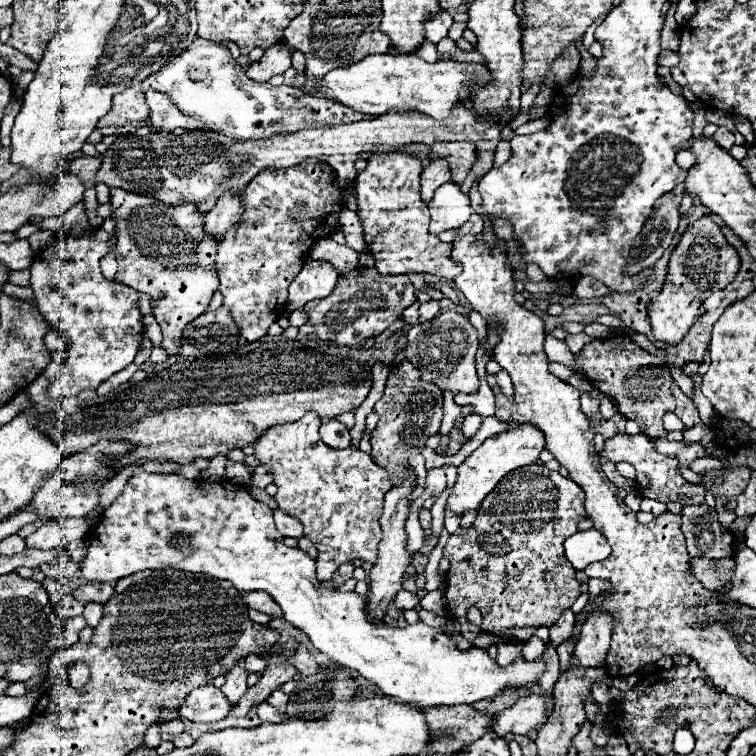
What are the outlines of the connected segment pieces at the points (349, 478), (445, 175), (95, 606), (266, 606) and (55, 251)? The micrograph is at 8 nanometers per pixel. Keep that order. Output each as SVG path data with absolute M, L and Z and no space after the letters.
M308 412L296 422L272 426L252 446L278 486L274 500L282 512L296 516L304 526L304 536L318 548L316 570L318 580L330 580L340 564L352 558L376 562L378 542L382 538L380 514L384 508L384 494L392 488L388 474L372 462L372 458L358 450L336 450L326 446L318 434L320 418Z
M442 158L430 160L430 164L426 166L426 170L422 172L422 188L420 188L420 196L424 202L432 200L432 194L438 186L442 186L444 182L450 182L452 172L448 170L448 162L444 162Z
M88 602L88 604L84 606L84 618L86 618L88 626L92 626L92 628L100 622L102 614L104 614L104 606L98 604L98 602Z
M250 592L246 596L246 604L258 612L272 616L272 618L282 618L280 606L276 606L276 602L272 602L272 598L268 598L268 594L264 594L264 592Z
M98 228L82 238L66 238L50 246L48 250L40 252L30 266L30 274L32 274L30 288L34 290L38 310L54 328L58 328L64 334L64 340L68 346L60 376L48 386L50 400L72 398L72 396L78 396L82 390L96 390L112 374L126 368L134 360L140 348L144 324L142 324L142 314L138 310L138 292L114 280L106 280L102 276L100 260L108 250L110 250L108 234L102 228Z

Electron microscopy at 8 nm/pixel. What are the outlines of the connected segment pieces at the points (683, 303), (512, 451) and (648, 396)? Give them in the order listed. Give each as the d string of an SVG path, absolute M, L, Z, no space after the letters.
M700 218L688 226L686 234L674 248L668 264L666 284L658 296L650 300L648 316L652 322L654 338L666 344L678 344L688 334L690 326L698 318L698 308L702 302L718 292L724 290L740 270L738 252L726 242L720 226L710 218Z
M518 424L518 428L512 428L508 432L496 434L488 440L484 440L482 446L478 446L460 466L458 466L458 478L450 490L446 510L462 516L468 510L478 510L484 496L494 490L494 486L512 470L528 466L538 462L538 454L544 450L544 434L536 430L532 424Z
M610 336L606 340L588 342L578 354L580 366L584 368L588 380L612 398L618 412L640 424L640 430L650 438L664 438L666 430L662 426L662 416L676 408L676 398L672 396L672 374L656 356L642 350L628 336Z

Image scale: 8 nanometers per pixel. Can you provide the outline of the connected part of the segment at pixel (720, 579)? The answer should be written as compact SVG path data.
M690 558L688 564L692 574L708 590L718 590L720 586L724 586L732 578L732 572L734 572L734 558L720 558L720 560Z

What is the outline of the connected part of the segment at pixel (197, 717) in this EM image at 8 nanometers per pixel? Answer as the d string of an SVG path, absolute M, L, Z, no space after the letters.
M212 684L192 690L180 706L180 716L196 724L214 724L230 714L232 704L224 698L224 692Z

